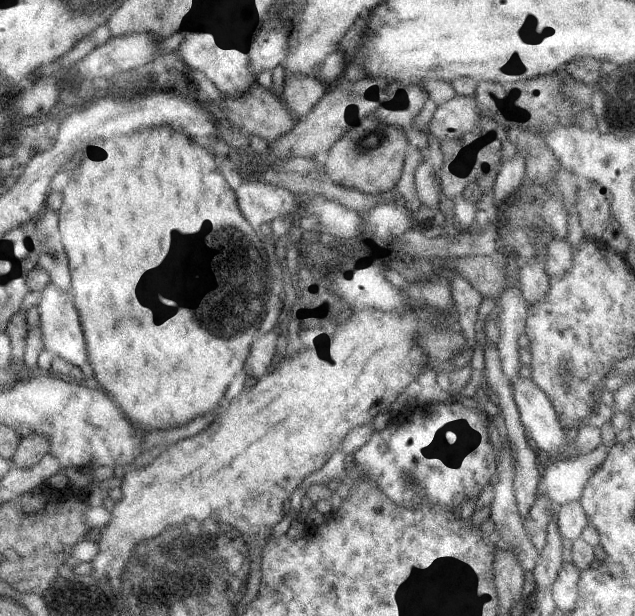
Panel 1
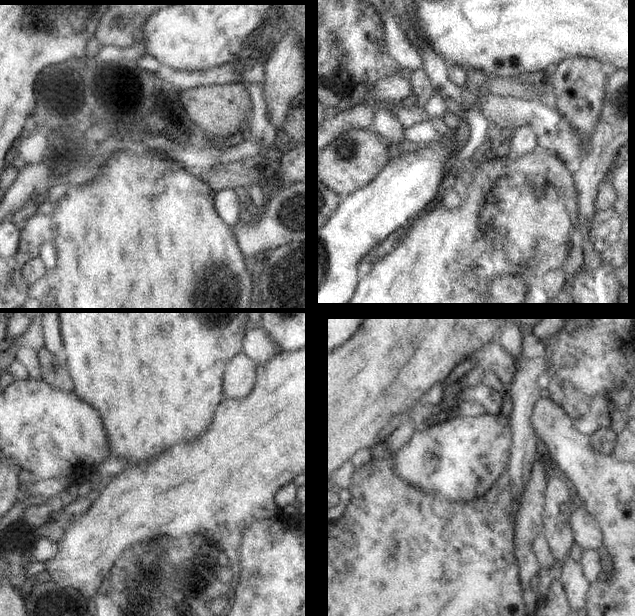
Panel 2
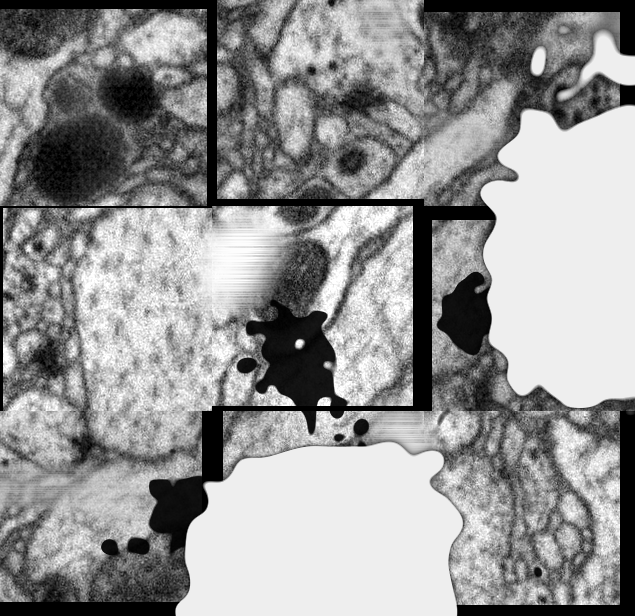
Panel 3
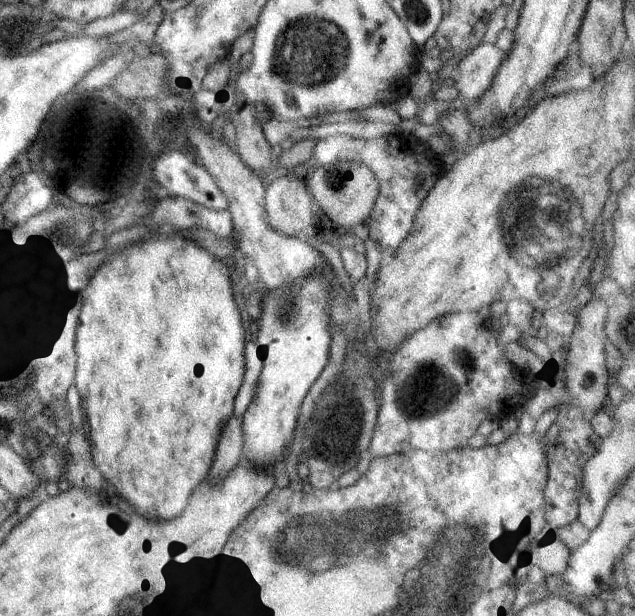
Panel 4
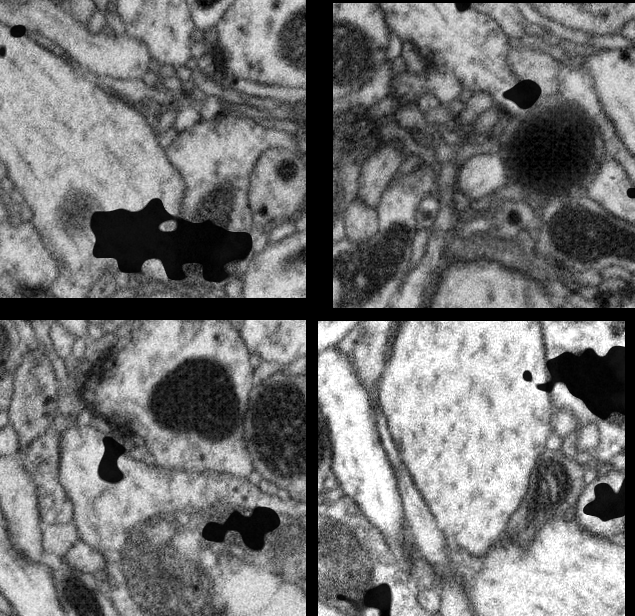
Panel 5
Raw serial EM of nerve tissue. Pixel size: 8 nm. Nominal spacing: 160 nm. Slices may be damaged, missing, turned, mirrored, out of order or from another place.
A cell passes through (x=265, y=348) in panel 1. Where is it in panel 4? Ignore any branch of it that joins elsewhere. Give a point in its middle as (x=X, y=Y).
(x=229, y=450)

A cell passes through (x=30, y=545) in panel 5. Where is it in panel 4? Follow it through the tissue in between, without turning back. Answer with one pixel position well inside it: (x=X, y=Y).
(x=619, y=455)

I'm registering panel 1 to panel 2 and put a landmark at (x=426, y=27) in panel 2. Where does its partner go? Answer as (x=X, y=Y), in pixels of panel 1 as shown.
(x=434, y=33)

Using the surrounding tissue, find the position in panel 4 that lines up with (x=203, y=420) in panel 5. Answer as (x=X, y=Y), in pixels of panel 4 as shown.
(x=419, y=408)

